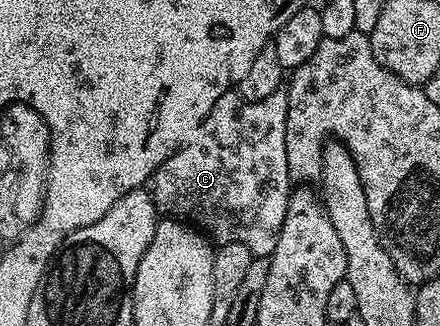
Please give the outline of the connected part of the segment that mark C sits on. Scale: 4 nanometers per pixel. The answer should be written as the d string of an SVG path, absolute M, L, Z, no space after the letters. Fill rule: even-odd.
M285 89L272 92L272 96L255 102L246 102L237 92L220 96L220 100L212 104L212 112L208 112L197 134L158 166L152 179L154 205L163 215L193 224L215 243L244 244L244 248L248 248L255 258L269 258L276 248L292 193L286 151L287 120L288 96Z

